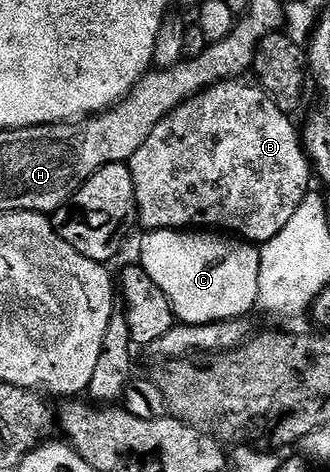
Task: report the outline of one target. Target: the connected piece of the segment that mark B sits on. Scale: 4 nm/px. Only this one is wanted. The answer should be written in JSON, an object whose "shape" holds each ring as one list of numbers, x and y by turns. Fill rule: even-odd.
{"shape":[[225,79,217,81,216,84,208,86,200,93,195,93,189,101,184,101,177,109,171,111,163,117,150,131,150,135,134,151,134,155,126,163,130,175,134,179,134,195,136,196,136,219,139,228,144,231,153,229,182,229,191,230,193,227,203,227,208,231,223,231,228,235,235,235,249,243,267,243,294,219,294,211,302,203,302,199,310,192,308,184,314,181,314,170,308,160,308,155,304,151,301,134,292,126,292,121,283,113,281,106,273,98,269,97,259,84,248,79]]}

